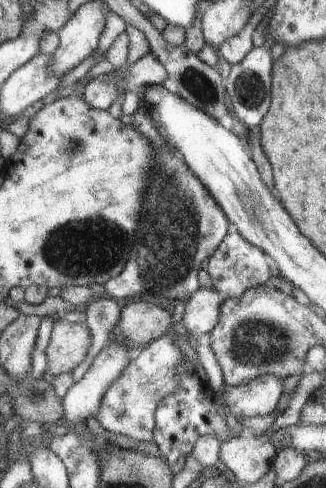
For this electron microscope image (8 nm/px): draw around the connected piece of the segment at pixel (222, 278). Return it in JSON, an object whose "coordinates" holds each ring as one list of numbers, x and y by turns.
{"coordinates":[[226,233,225,238,222,239,221,243,218,243,218,247,214,249,213,254,206,261,205,268,210,280,212,280,211,287,226,298,234,298,258,285,267,285,268,279,272,275,266,264,266,256,268,255,264,251,260,251,252,243,244,241,240,233]]}

